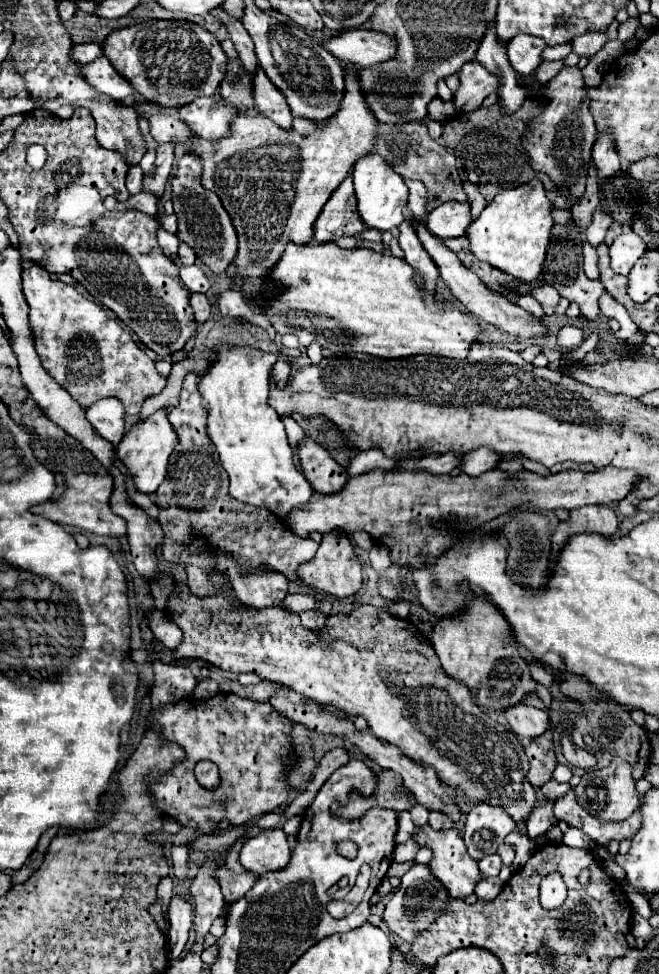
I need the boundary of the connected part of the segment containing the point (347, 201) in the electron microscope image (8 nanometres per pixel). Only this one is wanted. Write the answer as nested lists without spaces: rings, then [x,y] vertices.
[[[348,176],[324,204],[314,224],[316,242],[332,242],[340,236],[358,236],[366,230],[356,208],[356,196],[352,190],[352,176]]]

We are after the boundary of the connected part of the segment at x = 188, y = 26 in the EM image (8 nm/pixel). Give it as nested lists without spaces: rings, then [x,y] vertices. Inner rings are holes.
[[[150,20],[120,28],[110,32],[102,48],[112,66],[134,84],[144,100],[162,106],[184,106],[198,96],[214,96],[228,64],[218,38],[188,20]]]

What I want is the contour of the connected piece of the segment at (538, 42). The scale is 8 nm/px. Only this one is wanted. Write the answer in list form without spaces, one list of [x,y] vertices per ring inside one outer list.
[[[516,34],[506,44],[506,48],[508,48],[508,58],[510,58],[512,68],[518,74],[528,76],[542,62],[542,50],[546,48],[546,42],[530,34]]]

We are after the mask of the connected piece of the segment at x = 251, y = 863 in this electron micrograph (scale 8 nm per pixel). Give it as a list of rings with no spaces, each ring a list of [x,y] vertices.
[[[282,828],[264,830],[258,836],[246,838],[240,850],[240,864],[250,872],[282,870],[290,860],[290,848]]]

